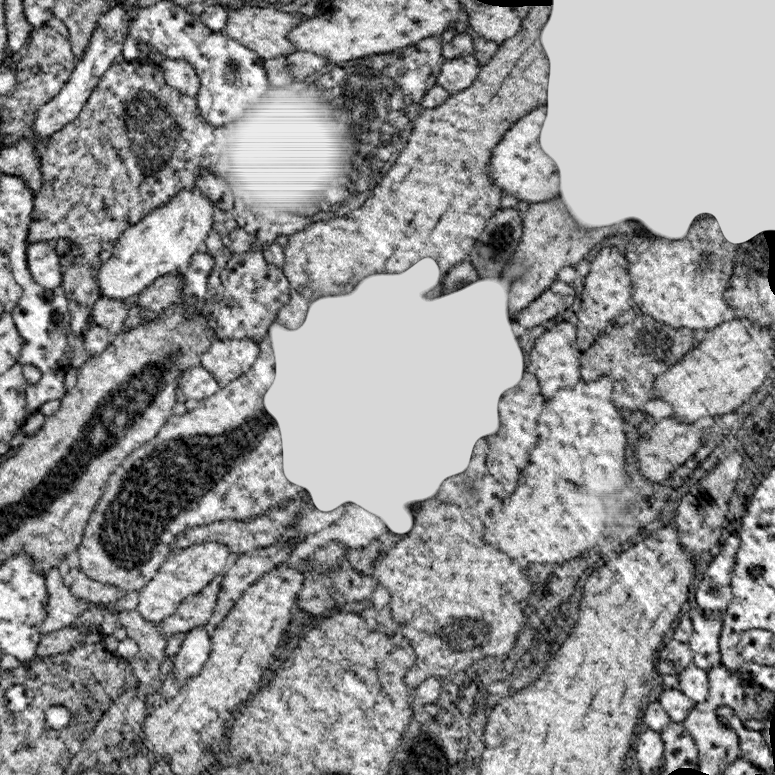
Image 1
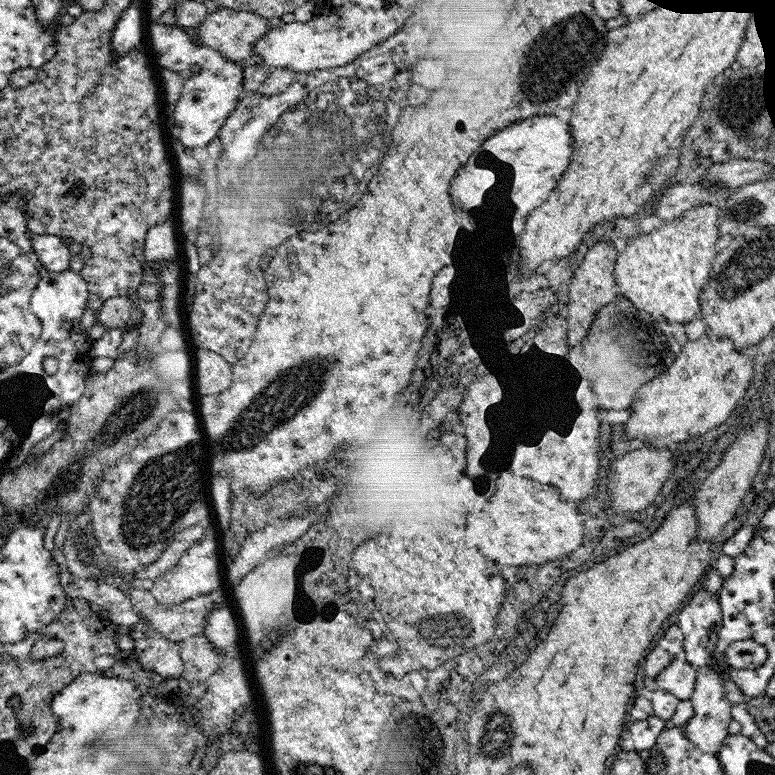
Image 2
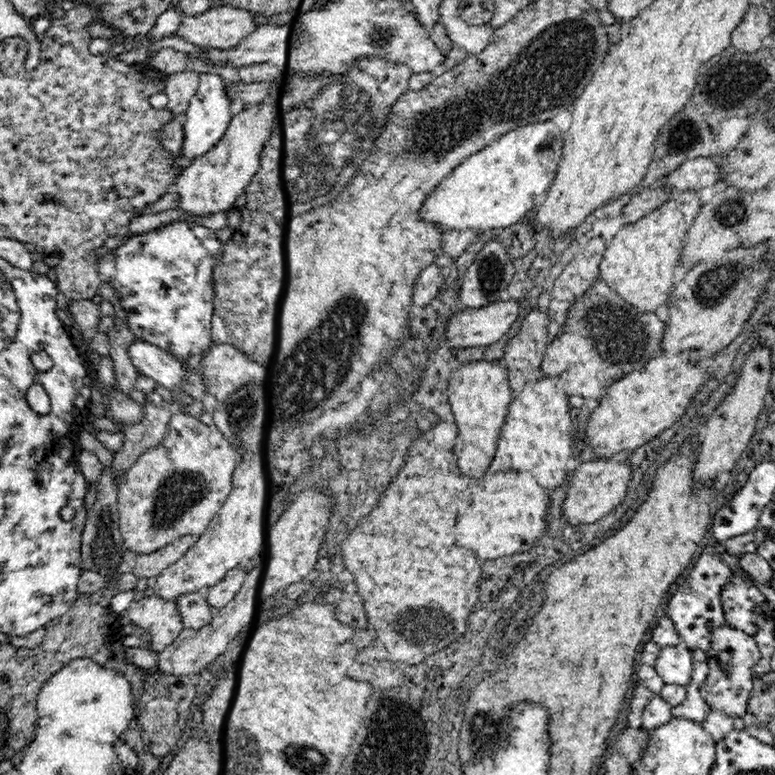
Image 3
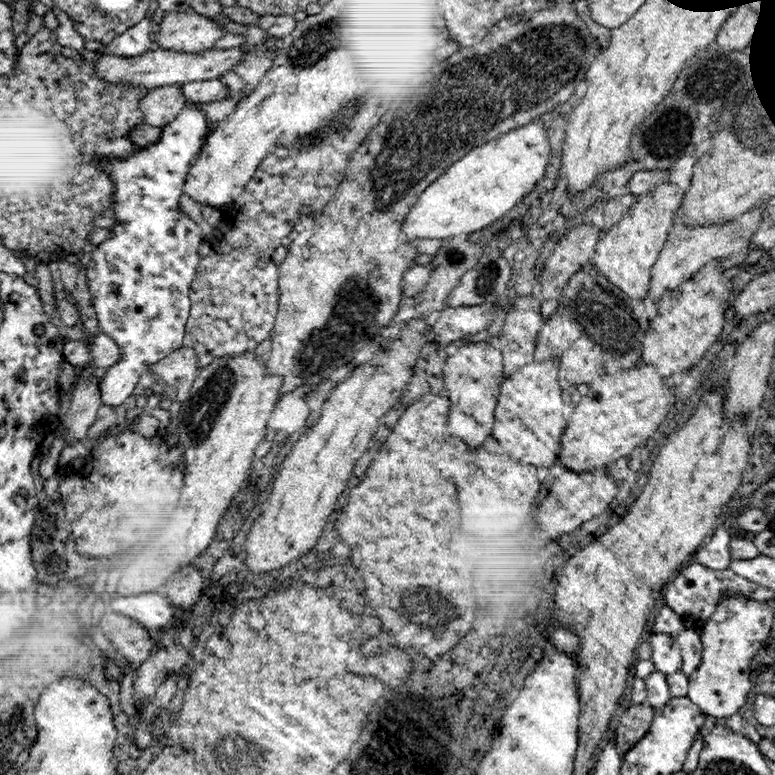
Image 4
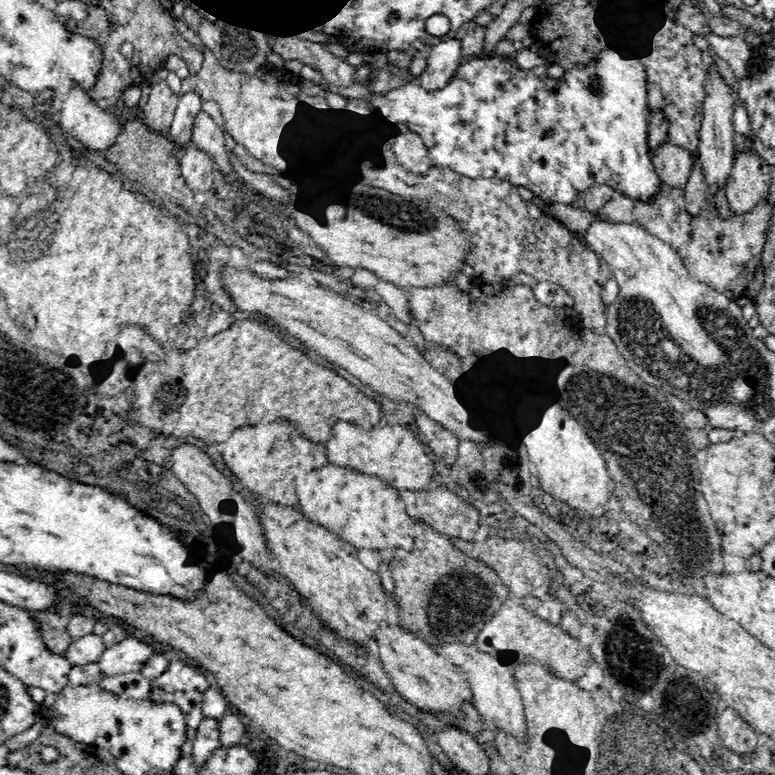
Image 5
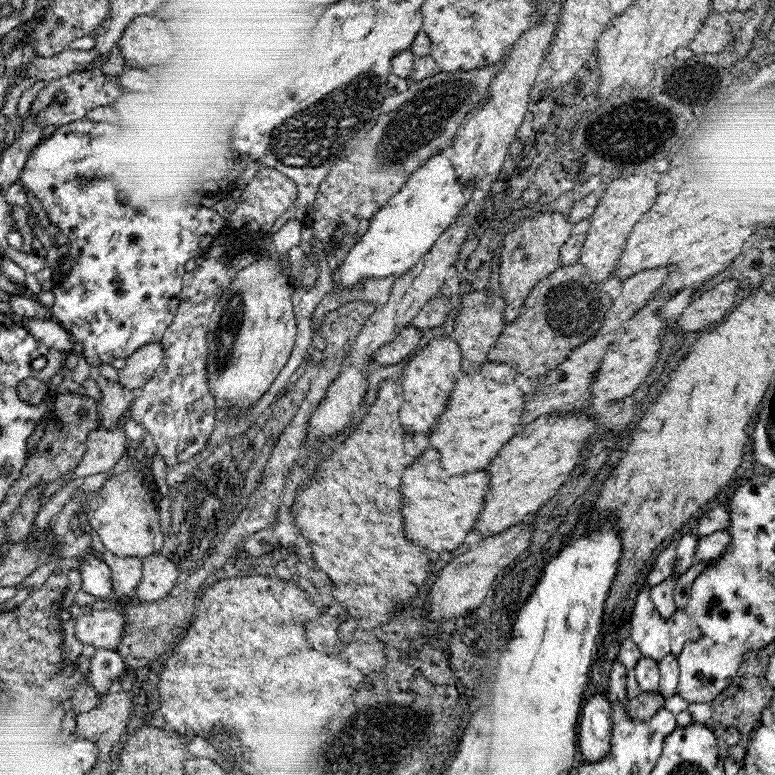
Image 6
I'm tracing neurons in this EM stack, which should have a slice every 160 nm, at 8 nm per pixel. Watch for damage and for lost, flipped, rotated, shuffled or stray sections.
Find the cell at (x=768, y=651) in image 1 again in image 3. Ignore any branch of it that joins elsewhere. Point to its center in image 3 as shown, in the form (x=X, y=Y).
(x=734, y=654)

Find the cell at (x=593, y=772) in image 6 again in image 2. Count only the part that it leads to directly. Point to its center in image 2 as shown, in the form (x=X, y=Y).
(x=684, y=768)

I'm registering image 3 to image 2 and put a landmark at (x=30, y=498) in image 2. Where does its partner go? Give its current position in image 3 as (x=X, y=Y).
(x=60, y=492)

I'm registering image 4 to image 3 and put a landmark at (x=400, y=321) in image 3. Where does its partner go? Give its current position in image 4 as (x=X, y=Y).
(x=406, y=316)

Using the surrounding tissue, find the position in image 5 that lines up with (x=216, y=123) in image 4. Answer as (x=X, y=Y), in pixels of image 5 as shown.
(x=656, y=232)

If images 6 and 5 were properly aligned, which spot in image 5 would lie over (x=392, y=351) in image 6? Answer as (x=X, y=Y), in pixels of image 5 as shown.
(x=424, y=404)

